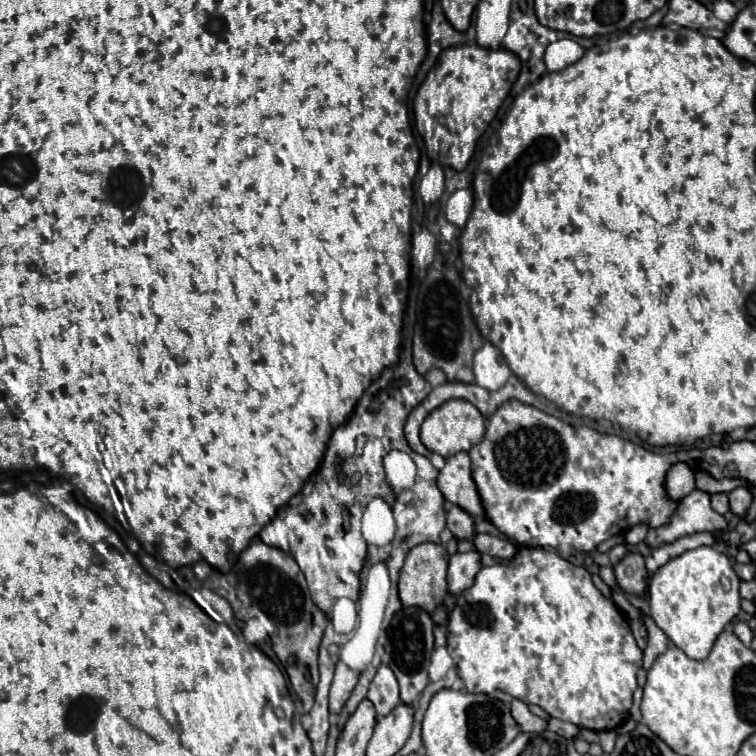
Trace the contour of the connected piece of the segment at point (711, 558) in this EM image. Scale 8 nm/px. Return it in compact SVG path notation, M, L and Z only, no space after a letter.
M698 547L664 563L650 579L650 617L682 649L690 659L704 659L716 637L740 611L738 595L740 579L736 577L730 559L712 549Z

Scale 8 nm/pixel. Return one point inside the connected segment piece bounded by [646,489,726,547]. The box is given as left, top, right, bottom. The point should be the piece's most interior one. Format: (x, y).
(692, 515)

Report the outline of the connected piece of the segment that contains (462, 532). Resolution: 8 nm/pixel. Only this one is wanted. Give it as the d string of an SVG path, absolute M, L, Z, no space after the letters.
M452 505L448 511L448 529L456 539L472 539L474 537L474 519L462 507Z

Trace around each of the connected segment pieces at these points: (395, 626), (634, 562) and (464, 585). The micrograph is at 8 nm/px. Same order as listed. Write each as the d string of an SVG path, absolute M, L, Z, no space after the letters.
M402 607L388 627L388 643L384 661L394 669L394 675L400 683L400 699L404 703L412 703L416 695L424 691L428 685L428 665L430 655L434 651L434 621L428 611L422 607Z
M626 553L616 565L614 565L616 583L624 593L636 595L640 599L646 597L646 585L650 579L650 573L644 565L644 557L640 553Z
M466 551L466 553L450 555L448 591L460 593L462 589L468 589L474 583L474 577L476 577L478 569L482 569L478 551Z

